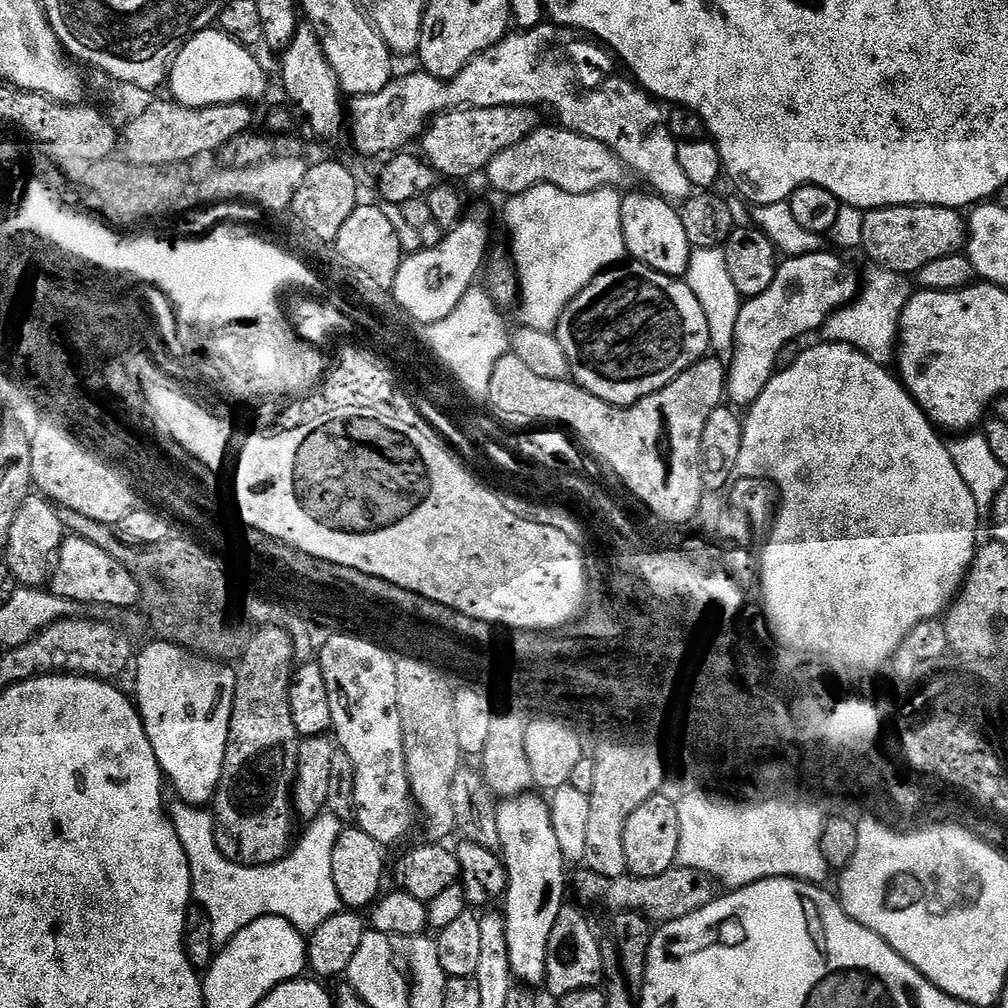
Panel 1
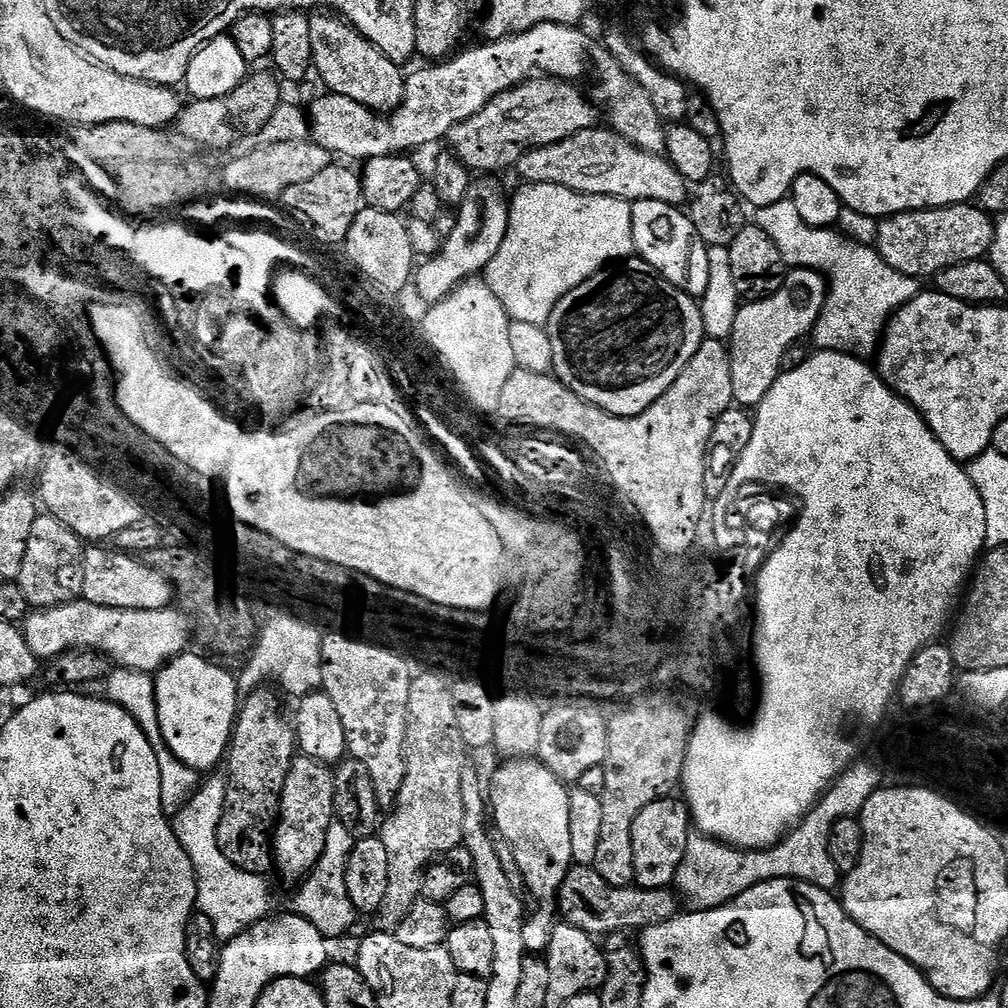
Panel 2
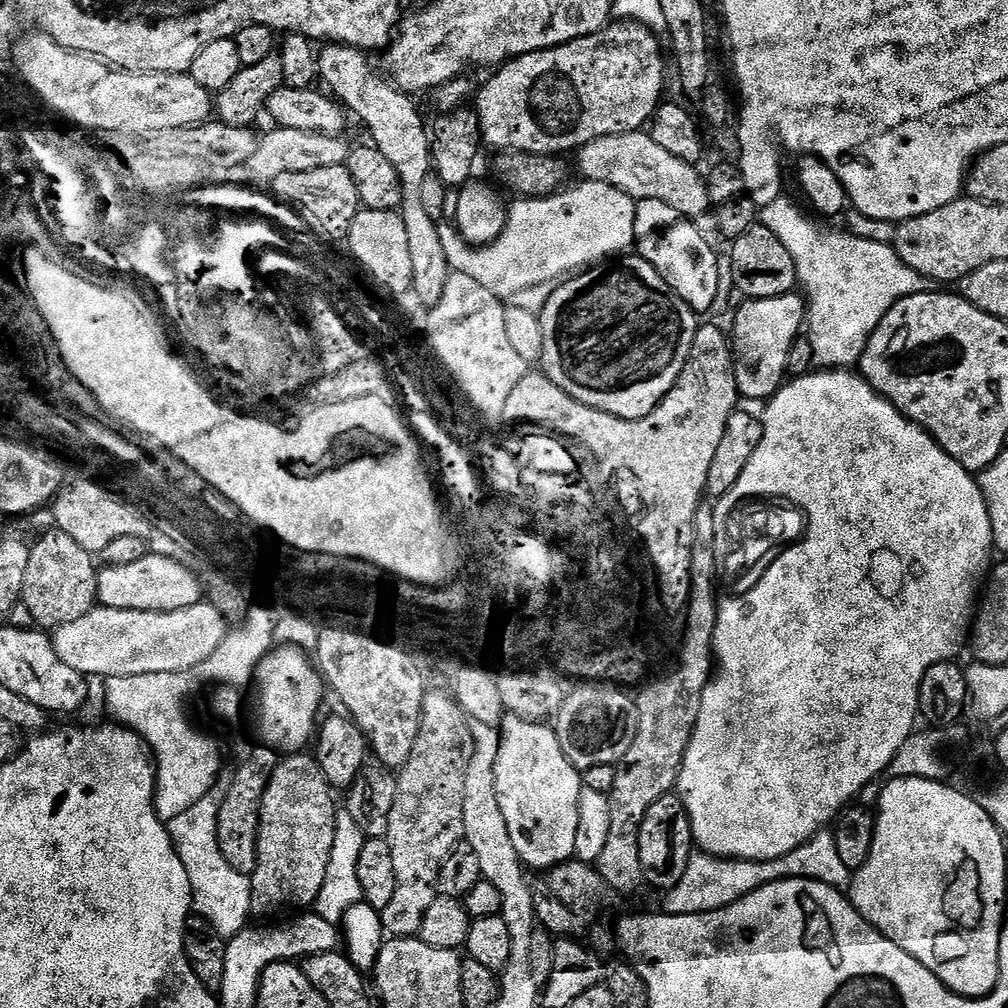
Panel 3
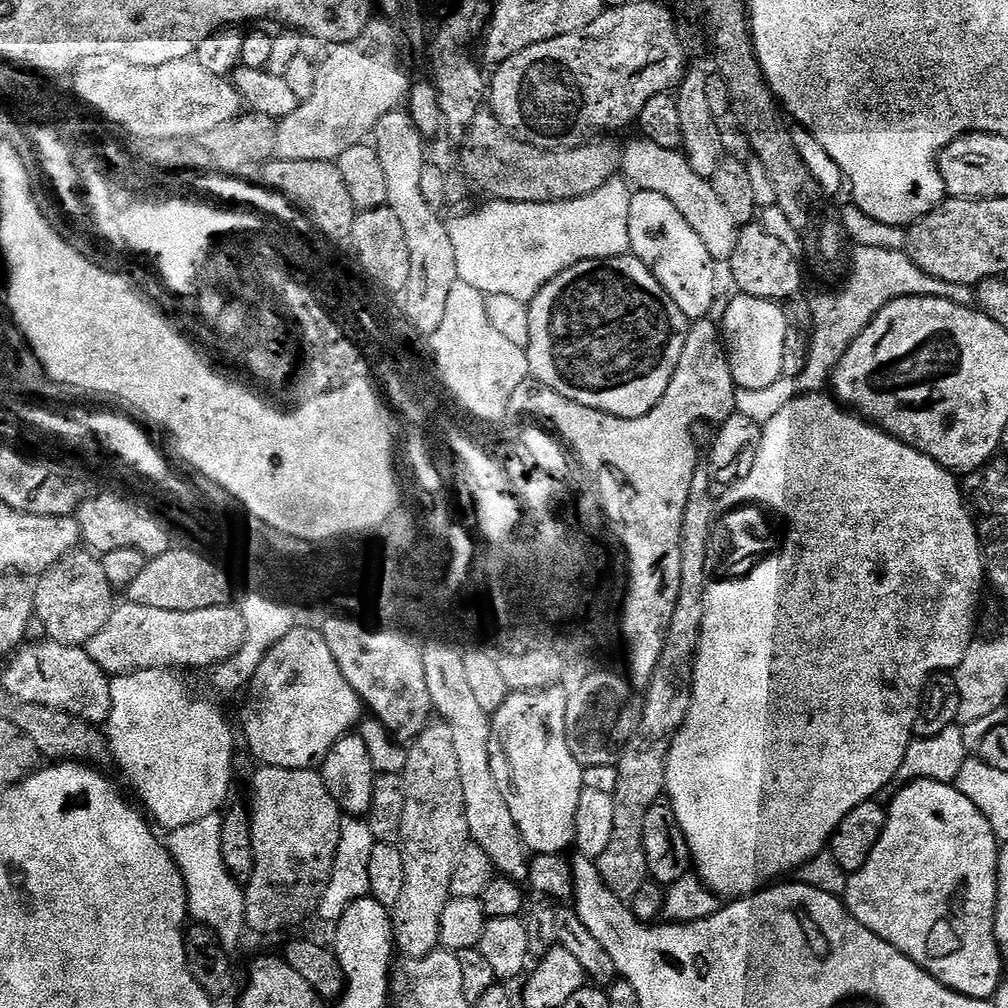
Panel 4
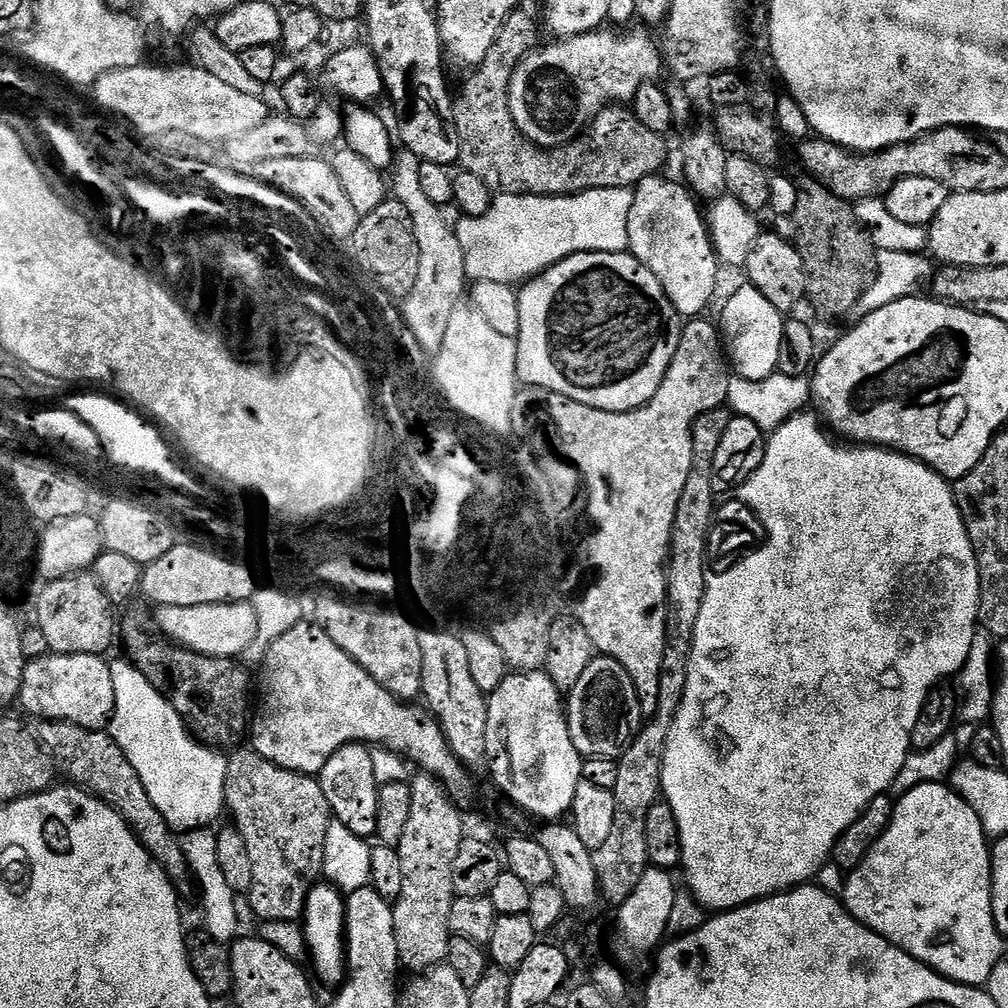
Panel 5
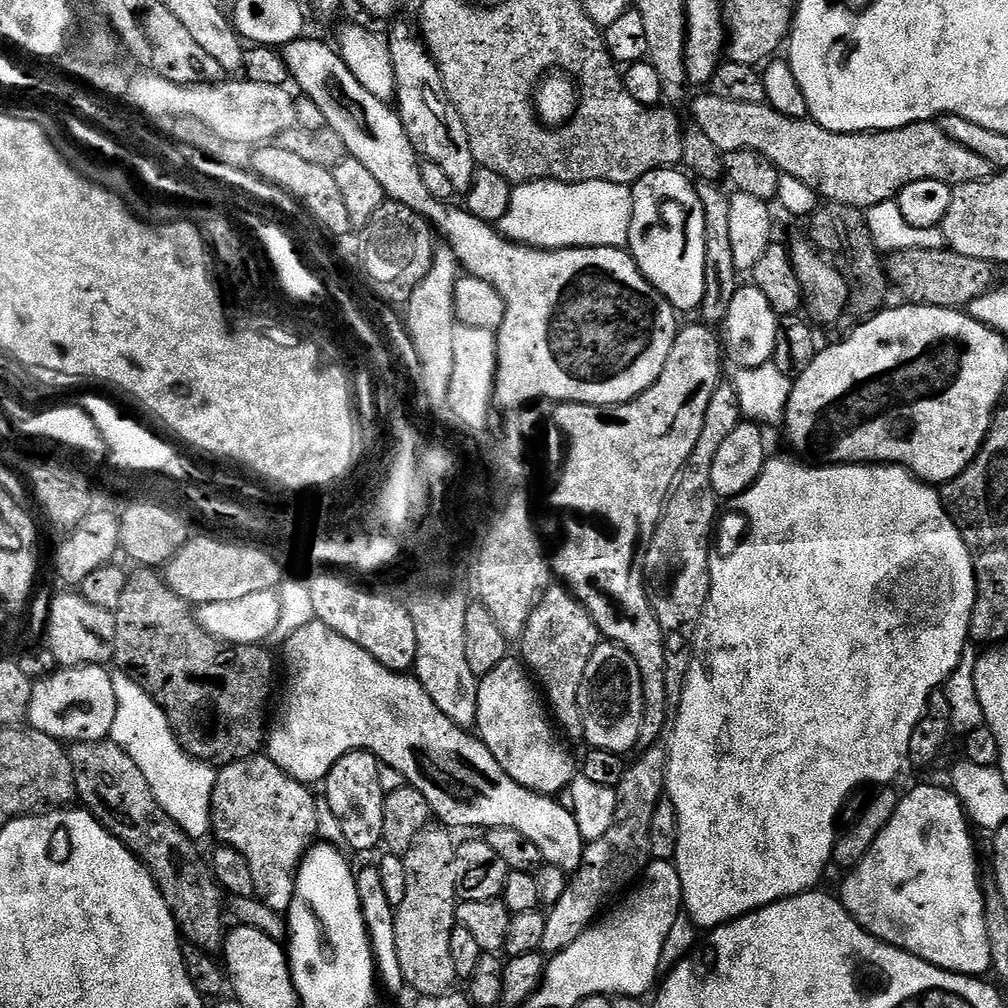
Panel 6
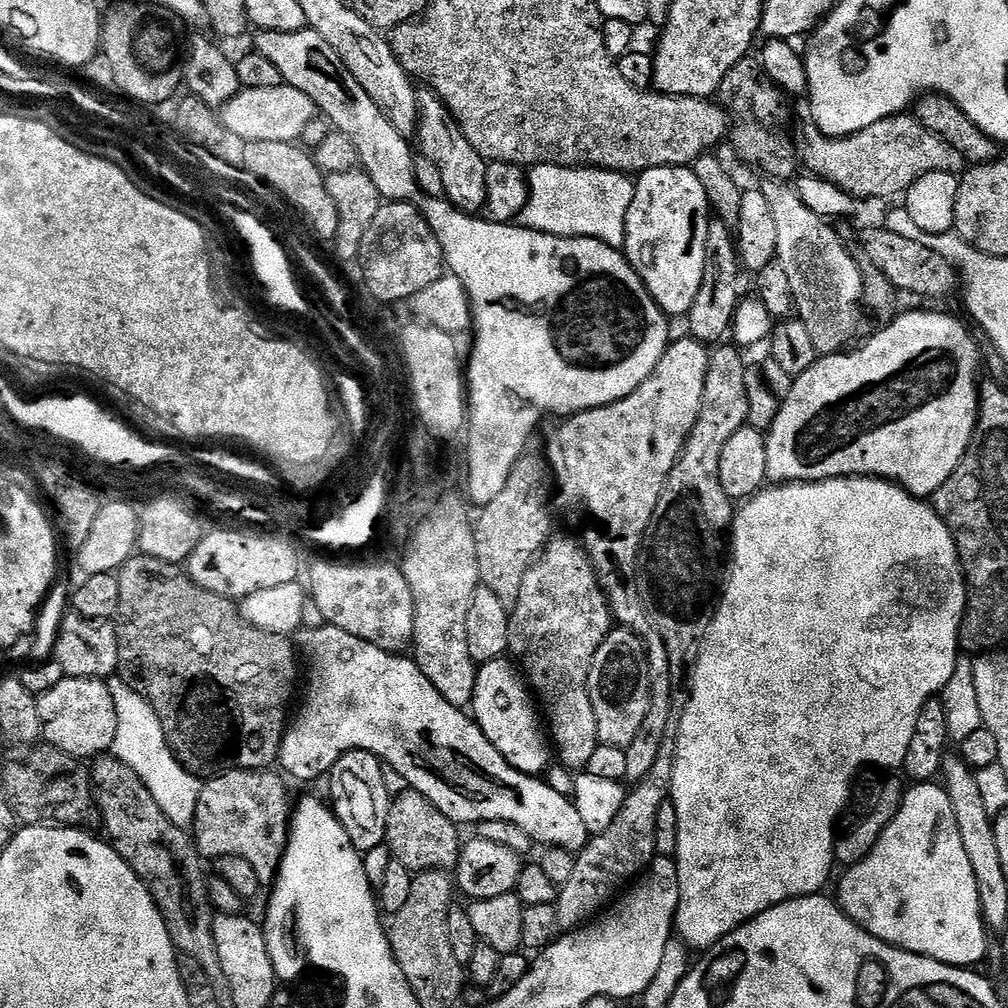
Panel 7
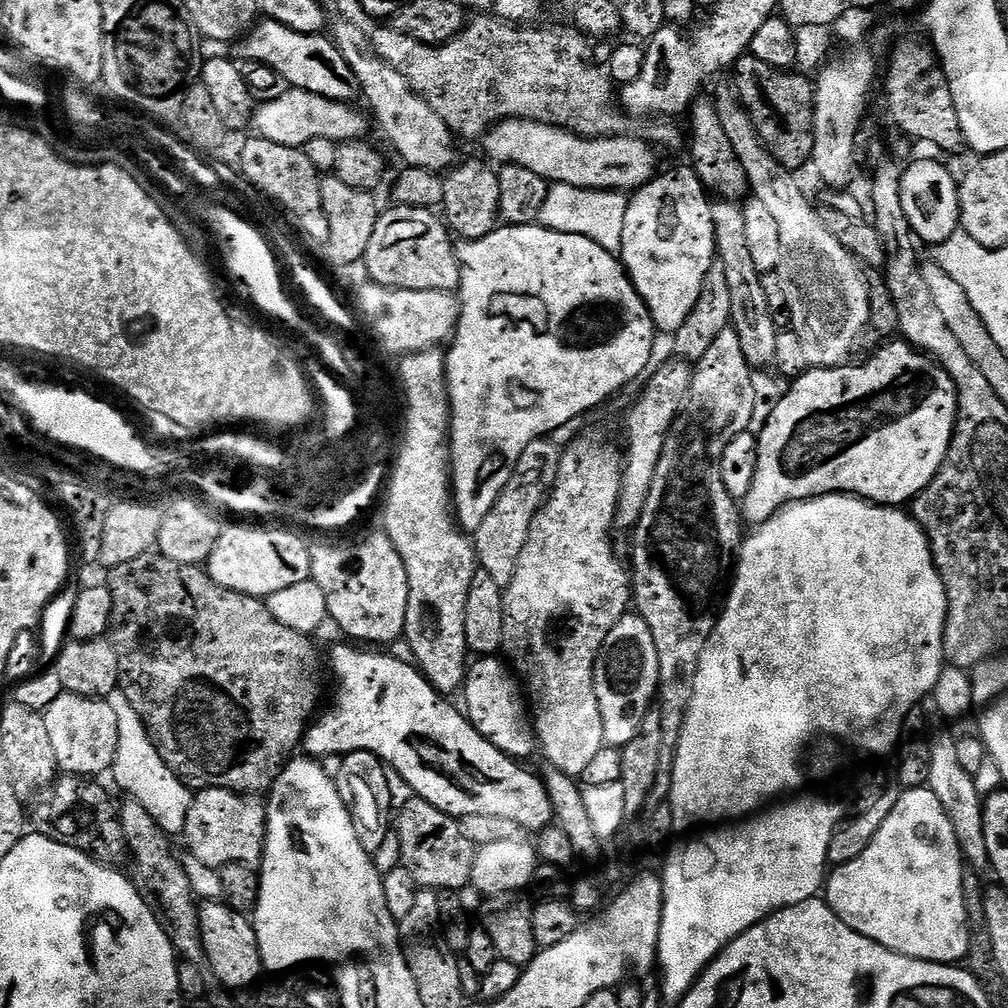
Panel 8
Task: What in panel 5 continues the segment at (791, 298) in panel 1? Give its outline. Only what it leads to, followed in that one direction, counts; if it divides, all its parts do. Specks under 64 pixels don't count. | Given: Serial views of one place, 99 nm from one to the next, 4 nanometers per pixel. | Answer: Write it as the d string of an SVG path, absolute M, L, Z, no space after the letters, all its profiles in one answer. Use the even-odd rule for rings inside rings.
M744 284L727 300L720 328L735 375L750 381L762 381L775 375L784 337L784 321L783 313L774 308L770 300L751 284Z

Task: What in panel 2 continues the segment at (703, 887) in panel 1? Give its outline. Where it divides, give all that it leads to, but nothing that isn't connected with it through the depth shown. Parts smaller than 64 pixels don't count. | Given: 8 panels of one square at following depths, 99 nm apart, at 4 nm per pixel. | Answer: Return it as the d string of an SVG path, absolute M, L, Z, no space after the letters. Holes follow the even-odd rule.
M586 864L569 867L556 896L556 903L563 923L578 926L578 930L586 930L597 938L606 938L612 932L633 930L632 928L643 930L658 926L662 922L673 920L682 908L681 897L671 887L644 889L637 886L610 886L610 882L606 882L606 878L602 878L595 867Z

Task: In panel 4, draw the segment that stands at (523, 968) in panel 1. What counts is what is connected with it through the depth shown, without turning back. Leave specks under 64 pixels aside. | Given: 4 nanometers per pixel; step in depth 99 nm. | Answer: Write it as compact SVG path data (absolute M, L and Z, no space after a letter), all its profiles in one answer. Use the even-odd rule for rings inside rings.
M553 686L536 691L509 691L502 706L491 717L490 770L494 770L494 782L514 814L514 822L524 839L524 847L532 854L564 854L573 847L576 838L578 798L584 792L584 769L570 754L570 742L566 742L566 706L569 693L563 687Z

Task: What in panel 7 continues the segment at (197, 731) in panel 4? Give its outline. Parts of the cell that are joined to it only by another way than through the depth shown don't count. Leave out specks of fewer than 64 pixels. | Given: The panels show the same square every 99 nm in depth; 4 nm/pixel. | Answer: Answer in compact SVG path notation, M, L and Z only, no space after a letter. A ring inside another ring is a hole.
M112 678L107 681L107 685L118 714L118 734L112 743L112 752L116 759L128 766L142 780L146 790L154 794L154 802L158 802L162 814L166 814L166 818L170 818L174 826L191 829L196 822L196 807L202 787L201 777L192 775L176 761L176 756L162 734L162 726L154 710L126 681Z

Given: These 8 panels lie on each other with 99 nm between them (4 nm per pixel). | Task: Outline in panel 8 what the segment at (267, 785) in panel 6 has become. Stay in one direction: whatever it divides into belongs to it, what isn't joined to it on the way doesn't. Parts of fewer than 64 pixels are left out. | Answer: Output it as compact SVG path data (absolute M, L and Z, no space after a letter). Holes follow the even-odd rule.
M204 786L193 795L192 805L186 814L182 833L184 848L198 862L219 870L230 862L242 862L259 869L264 859L264 839L268 833L268 810L265 801L256 794L235 792L230 788Z

